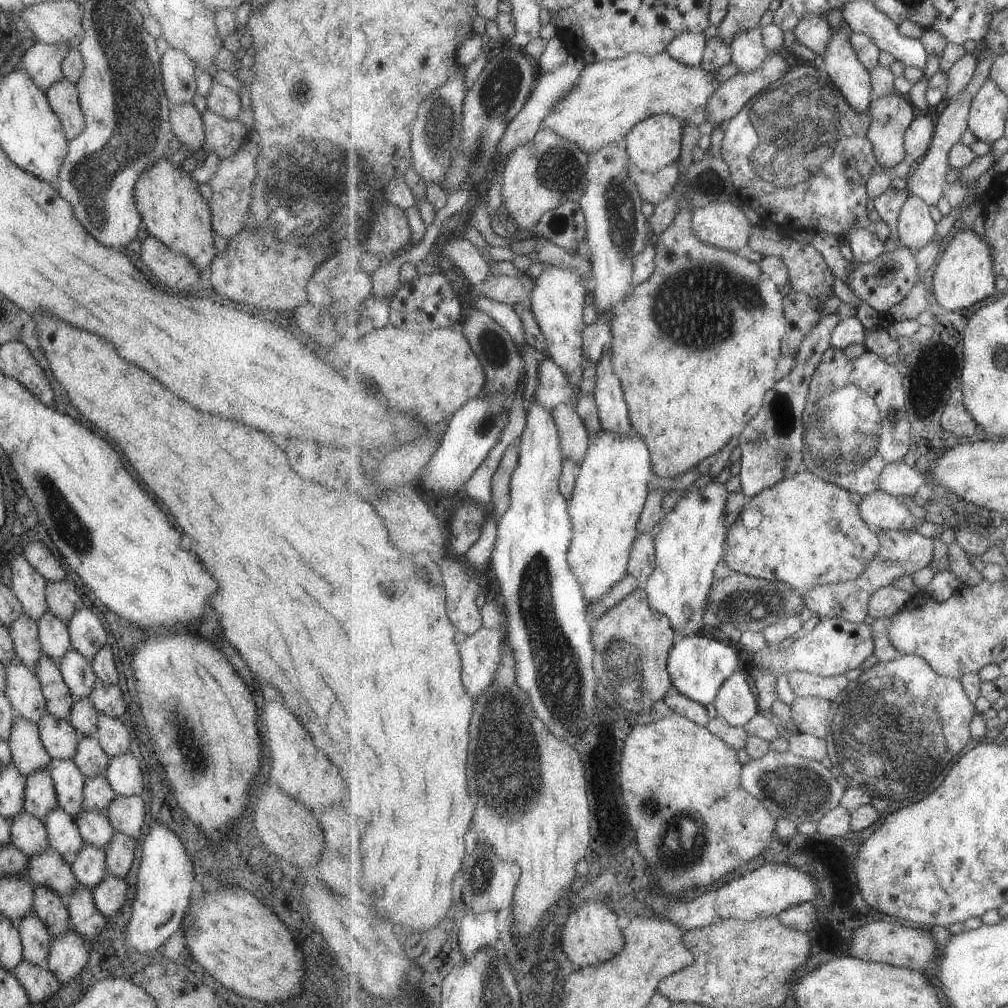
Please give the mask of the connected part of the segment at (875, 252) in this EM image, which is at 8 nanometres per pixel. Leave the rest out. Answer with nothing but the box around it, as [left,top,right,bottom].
[847,228,885,262]

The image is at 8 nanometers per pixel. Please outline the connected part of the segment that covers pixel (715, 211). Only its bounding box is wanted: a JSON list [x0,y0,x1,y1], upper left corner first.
[691,201,753,252]

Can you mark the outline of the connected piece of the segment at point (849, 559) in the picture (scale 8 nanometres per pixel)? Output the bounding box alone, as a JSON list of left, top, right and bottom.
[724,471,879,591]

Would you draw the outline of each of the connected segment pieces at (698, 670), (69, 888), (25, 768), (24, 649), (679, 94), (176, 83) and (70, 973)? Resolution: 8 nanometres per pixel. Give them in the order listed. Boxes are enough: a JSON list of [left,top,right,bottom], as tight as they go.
[[668,635,739,706],[25,850,77,899],[7,714,51,776],[7,612,41,669],[542,50,723,155],[160,48,195,104],[44,927,90,984]]

